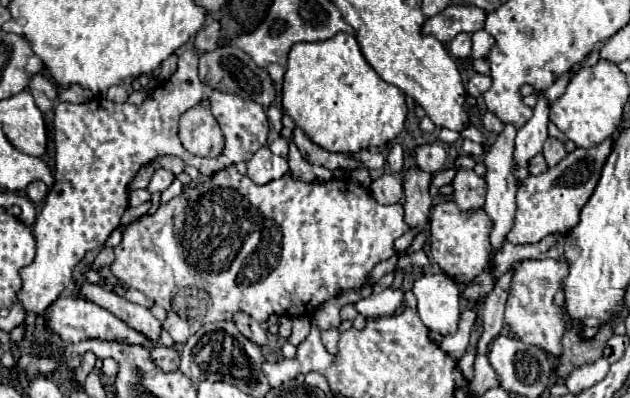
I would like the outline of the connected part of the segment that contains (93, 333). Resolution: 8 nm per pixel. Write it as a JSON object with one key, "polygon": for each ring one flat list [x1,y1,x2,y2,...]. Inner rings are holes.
{"polygon":[[58,297,44,311,44,321,46,321,46,329,56,333,66,343,78,343,82,339,96,337,96,339,120,339,122,343,140,343,146,347,152,345,152,343,148,343,148,339,144,339,144,335,140,335,138,331,132,331,124,321,116,319,110,311,106,311,100,305,96,305,88,299,82,299,82,297]]}

